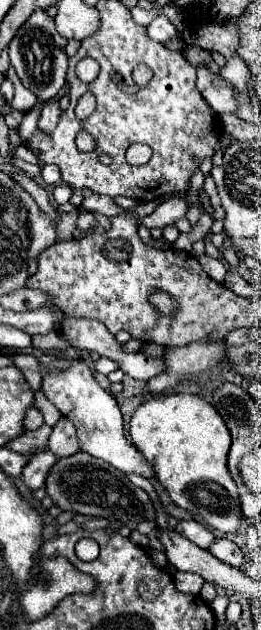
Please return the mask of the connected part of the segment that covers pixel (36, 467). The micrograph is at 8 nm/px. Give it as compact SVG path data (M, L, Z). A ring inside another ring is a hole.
M41 451L41 455L37 455L37 459L31 459L23 471L21 471L21 481L25 483L25 487L29 491L37 491L45 485L45 475L49 471L49 467L57 461L57 457L51 451Z

